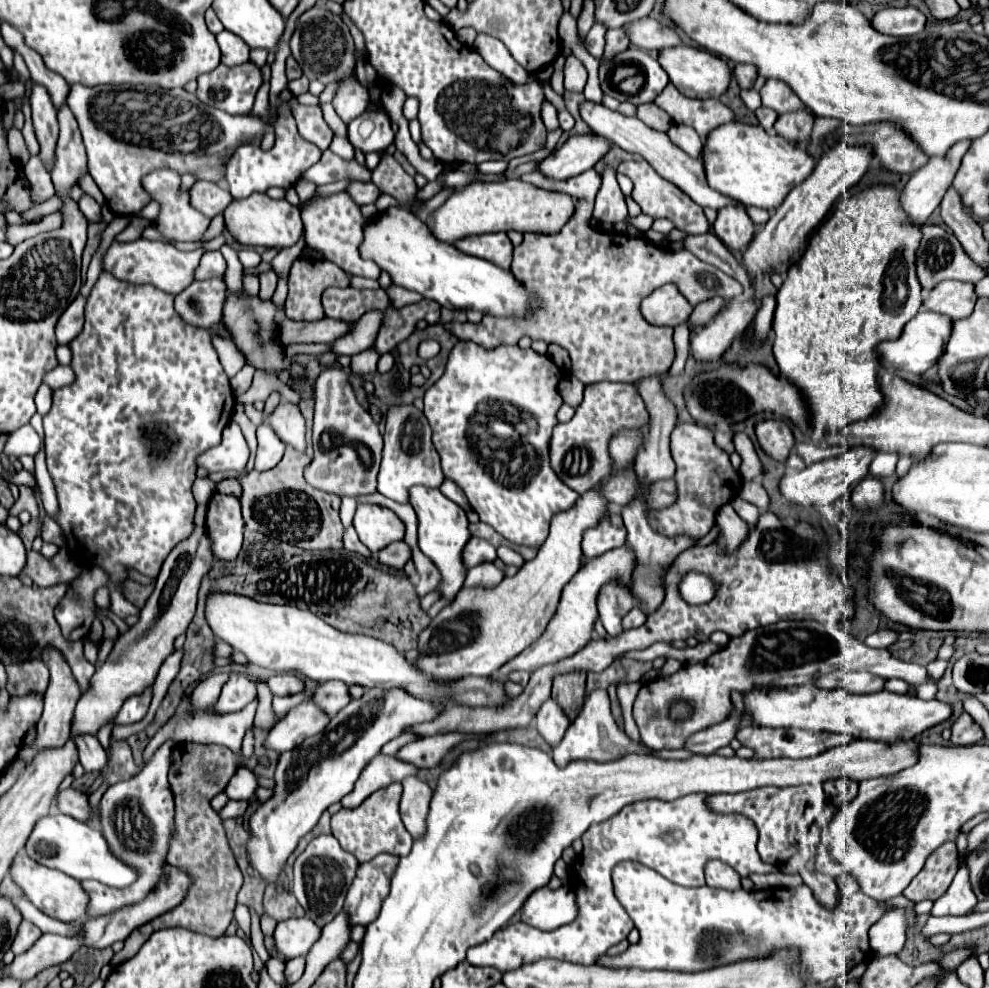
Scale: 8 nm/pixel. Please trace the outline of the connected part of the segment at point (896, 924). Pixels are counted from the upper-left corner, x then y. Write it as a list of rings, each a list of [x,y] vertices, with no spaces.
[[[893,910],[885,914],[877,924],[869,930],[871,948],[877,954],[899,954],[905,944],[905,912]]]

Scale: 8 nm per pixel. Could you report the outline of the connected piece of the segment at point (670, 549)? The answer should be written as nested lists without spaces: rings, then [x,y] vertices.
[[[633,500],[631,504],[627,504],[621,510],[621,516],[623,516],[625,528],[627,528],[627,544],[633,552],[637,552],[637,558],[639,558],[637,582],[633,582],[633,590],[637,590],[637,598],[641,598],[641,602],[645,602],[645,606],[641,610],[645,614],[651,614],[661,606],[663,594],[665,594],[665,590],[661,590],[661,586],[657,586],[657,574],[661,574],[661,566],[669,566],[669,562],[673,562],[683,550],[691,548],[695,544],[695,538],[687,538],[687,536],[667,538],[667,536],[655,532],[647,522],[647,512],[649,512],[649,506],[645,506],[641,500]]]

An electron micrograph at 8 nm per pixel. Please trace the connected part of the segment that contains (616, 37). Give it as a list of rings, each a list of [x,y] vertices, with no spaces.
[[[617,28],[617,30],[609,30],[605,36],[605,52],[601,56],[601,62],[605,58],[613,58],[617,54],[621,54],[621,50],[625,50],[629,46],[629,40],[625,36],[625,30]]]

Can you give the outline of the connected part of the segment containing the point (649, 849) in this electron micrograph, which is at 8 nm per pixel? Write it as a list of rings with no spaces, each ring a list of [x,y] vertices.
[[[687,794],[671,802],[645,800],[625,806],[603,824],[589,826],[581,836],[583,852],[571,866],[571,888],[577,894],[577,906],[581,914],[571,924],[565,924],[551,932],[541,932],[523,922],[509,924],[489,942],[473,946],[467,960],[475,966],[493,966],[501,972],[513,970],[521,964],[533,963],[543,958],[557,958],[575,964],[593,964],[599,954],[605,954],[613,944],[619,944],[633,930],[633,922],[625,908],[613,894],[611,870],[617,862],[633,860],[657,870],[673,884],[695,888],[703,886],[703,868],[709,860],[721,860],[741,876],[753,872],[769,874],[777,868],[761,862],[757,854],[757,828],[743,814],[721,814],[707,806],[709,794]]]

